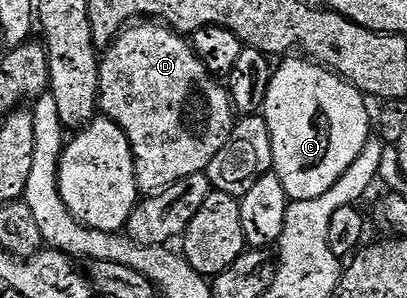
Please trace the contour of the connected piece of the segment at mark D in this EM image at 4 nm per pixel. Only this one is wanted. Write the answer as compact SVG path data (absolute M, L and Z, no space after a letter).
M135 22L123 31L102 53L99 61L99 112L107 116L129 138L135 159L135 177L140 193L158 194L189 174L206 172L217 150L229 142L237 123L231 95L220 77L211 72L195 53L192 41L162 22Z

